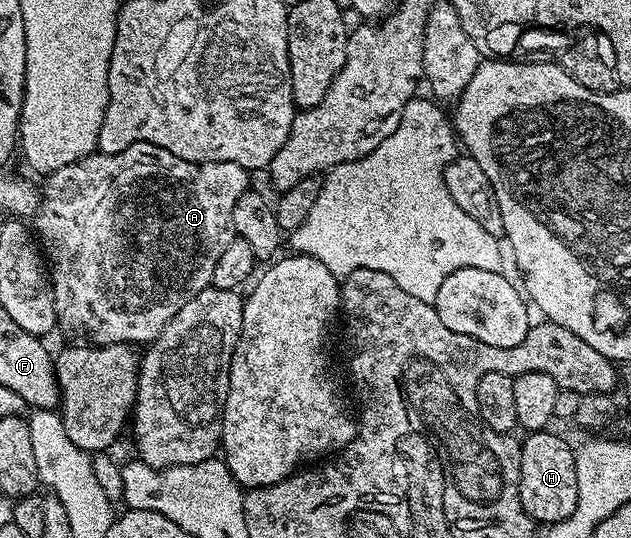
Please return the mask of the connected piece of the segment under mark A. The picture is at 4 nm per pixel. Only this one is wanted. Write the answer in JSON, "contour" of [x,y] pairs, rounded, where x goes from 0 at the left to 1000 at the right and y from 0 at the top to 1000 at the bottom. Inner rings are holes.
{"contour":[[[227,260],[216,264],[198,283],[165,286],[151,281],[132,297],[122,297],[108,309],[95,309],[95,316],[78,322],[71,329],[73,344],[68,340],[63,349],[65,372],[51,409],[51,424],[76,485],[79,526],[86,532],[86,567],[94,597],[100,604],[105,600],[117,610],[132,610],[136,617],[163,617],[170,634],[187,636],[198,626],[193,625],[198,617],[225,617],[236,602],[249,604],[252,599],[273,593],[285,576],[285,569],[292,569],[292,561],[317,546],[317,539],[334,533],[339,496],[349,472],[355,472],[355,465],[361,465],[361,457],[374,442],[368,390],[385,357],[391,355],[390,327],[393,327],[391,314],[377,305],[368,301],[312,305]]]}

